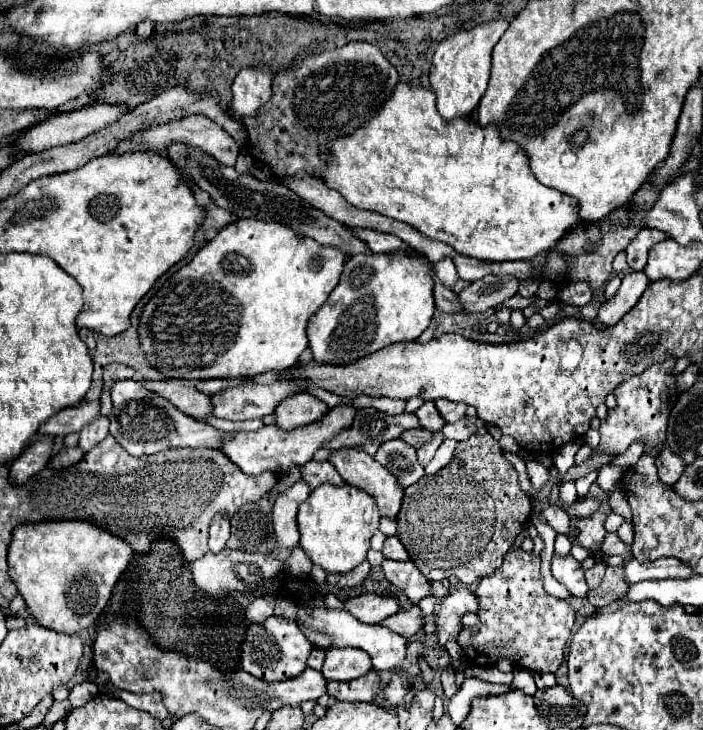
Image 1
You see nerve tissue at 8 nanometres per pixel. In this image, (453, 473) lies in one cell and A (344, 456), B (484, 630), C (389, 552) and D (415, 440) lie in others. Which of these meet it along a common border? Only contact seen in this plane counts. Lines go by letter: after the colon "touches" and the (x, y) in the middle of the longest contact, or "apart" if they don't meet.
A: touches (400, 504)
B: touches (496, 570)
C: touches (403, 546)
D: apart

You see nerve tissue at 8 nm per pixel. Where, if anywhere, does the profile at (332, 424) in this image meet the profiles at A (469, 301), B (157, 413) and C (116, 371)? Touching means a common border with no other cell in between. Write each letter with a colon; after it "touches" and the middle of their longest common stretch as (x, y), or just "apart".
A: apart
B: touches (223, 439)
C: apart

